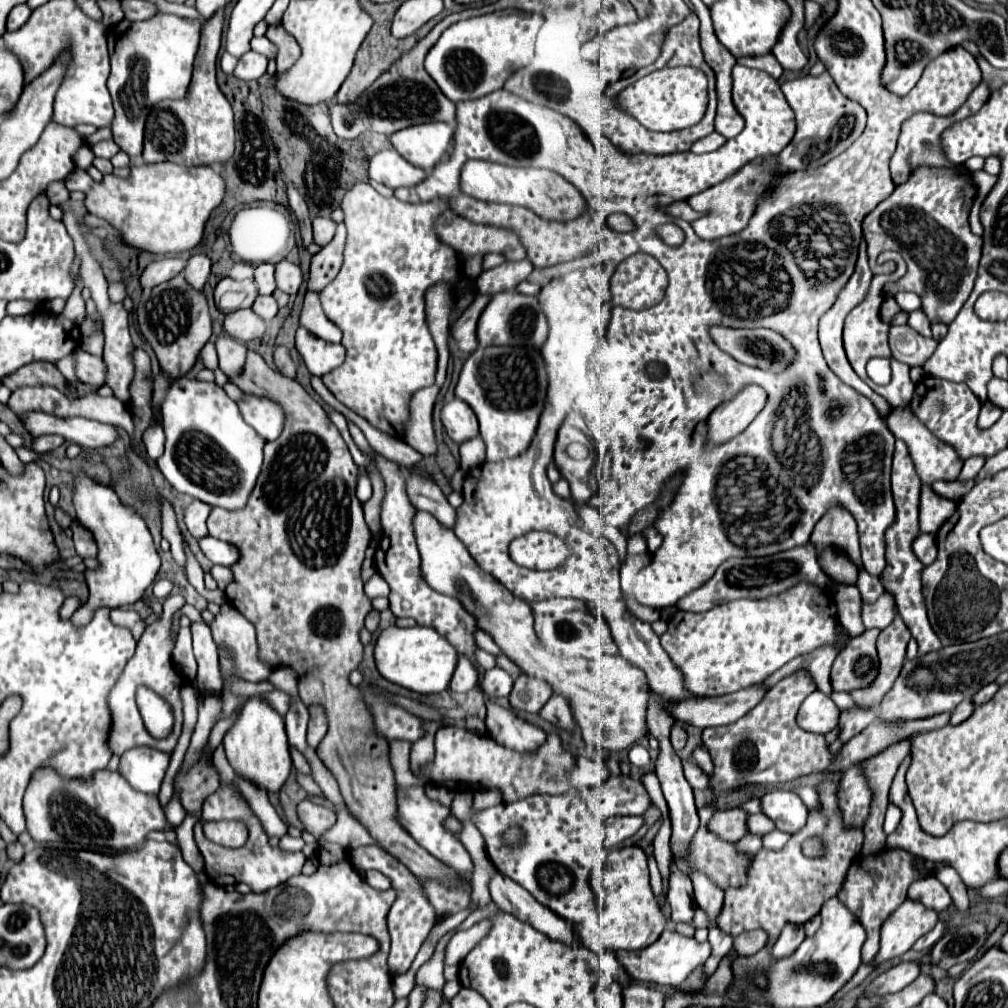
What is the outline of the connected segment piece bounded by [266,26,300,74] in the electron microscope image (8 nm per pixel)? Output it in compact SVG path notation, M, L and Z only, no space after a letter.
M268 26L266 38L278 46L278 56L276 56L278 74L290 70L294 66L294 62L300 58L298 42L282 26Z

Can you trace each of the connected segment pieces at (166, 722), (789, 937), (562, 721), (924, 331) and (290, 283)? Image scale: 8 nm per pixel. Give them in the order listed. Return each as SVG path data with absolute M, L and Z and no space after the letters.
M138 686L136 704L138 704L138 710L142 714L146 730L154 738L166 738L166 734L172 732L172 726L174 726L172 708L154 690L150 690L148 686Z
M786 924L778 936L778 940L772 946L772 956L790 956L790 952L794 952L794 948L798 948L798 944L802 944L802 940L806 938L804 934L804 926L802 924Z
M554 694L546 706L540 710L540 716L552 724L556 724L558 728L564 728L564 730L572 730L574 728L574 714L572 714L572 706L570 706L570 700L560 696L560 694Z
M914 310L908 314L908 326L912 326L922 336L932 336L930 334L930 320L926 318L926 314L922 310Z
M288 260L278 262L276 264L276 284L286 294L298 294L298 288L302 284L302 268Z

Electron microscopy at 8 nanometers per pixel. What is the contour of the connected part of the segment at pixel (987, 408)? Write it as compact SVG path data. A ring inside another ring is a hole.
M984 402L980 408L980 416L978 416L978 428L990 428L1000 418L1000 414L1002 414L1002 410L998 406Z

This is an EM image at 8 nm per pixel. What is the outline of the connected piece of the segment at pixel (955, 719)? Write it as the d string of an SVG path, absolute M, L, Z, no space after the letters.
M964 700L962 704L958 704L958 708L954 708L952 716L950 716L950 724L960 724L964 722L974 710L974 704L970 704L970 700Z

